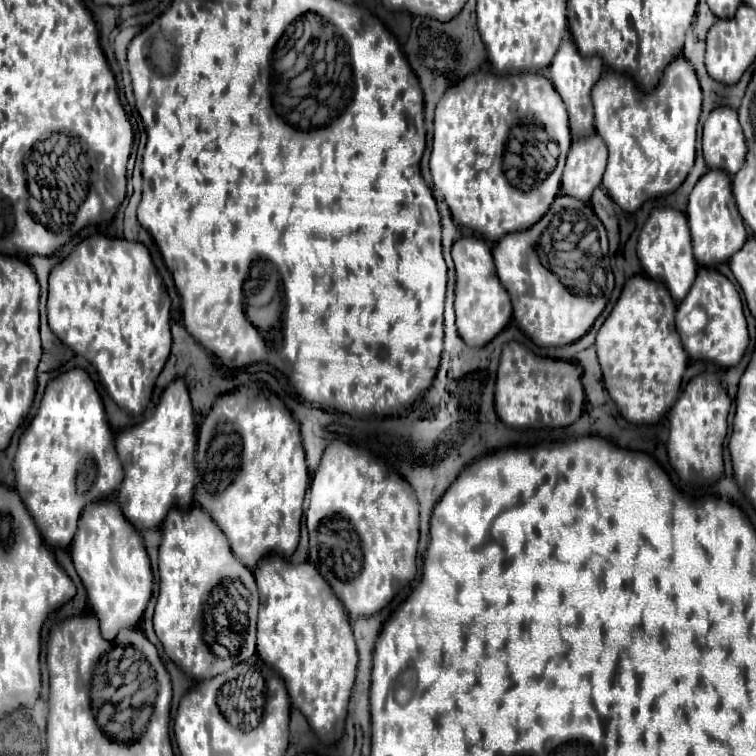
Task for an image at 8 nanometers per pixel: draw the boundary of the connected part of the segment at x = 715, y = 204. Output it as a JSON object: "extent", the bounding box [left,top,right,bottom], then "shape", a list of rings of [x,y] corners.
{"extent":[687,170,747,266],"shape":[[[709,170],[701,180],[695,184],[689,206],[687,206],[687,220],[691,226],[693,238],[693,254],[701,266],[717,266],[729,262],[729,258],[743,248],[747,242],[747,228],[741,220],[737,204],[731,194],[731,178],[727,172]]]}

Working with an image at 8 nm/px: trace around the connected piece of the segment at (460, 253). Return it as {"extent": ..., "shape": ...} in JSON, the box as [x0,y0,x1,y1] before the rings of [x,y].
{"extent":[453,236,511,348],"shape":[[[463,236],[453,244],[453,262],[457,270],[457,288],[455,288],[455,314],[457,330],[465,344],[473,348],[483,348],[491,342],[511,318],[511,300],[505,288],[501,288],[495,276],[495,264],[491,248],[485,240],[477,236]]]}

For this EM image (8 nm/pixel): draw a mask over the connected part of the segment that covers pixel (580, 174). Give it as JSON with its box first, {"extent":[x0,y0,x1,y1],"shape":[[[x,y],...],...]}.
{"extent":[561,134,607,202],"shape":[[[597,134],[589,136],[589,140],[573,140],[561,180],[561,194],[589,202],[593,190],[601,184],[605,166],[607,148]]]}

